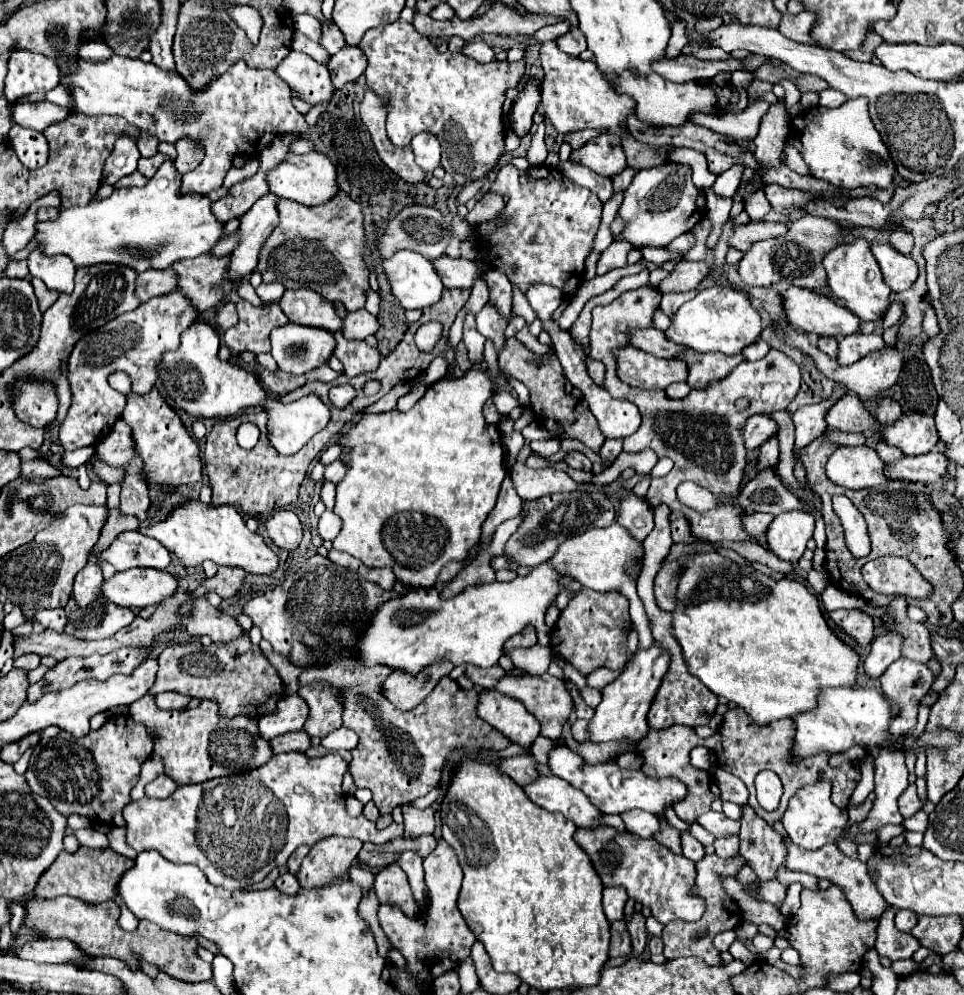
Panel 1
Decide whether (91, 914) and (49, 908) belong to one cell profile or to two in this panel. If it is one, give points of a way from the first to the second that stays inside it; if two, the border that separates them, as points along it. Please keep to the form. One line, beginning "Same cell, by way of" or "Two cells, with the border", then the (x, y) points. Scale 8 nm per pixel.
Same cell, by way of (70, 919)

